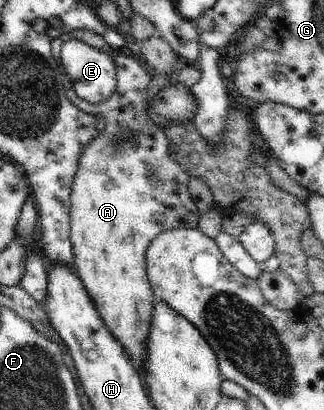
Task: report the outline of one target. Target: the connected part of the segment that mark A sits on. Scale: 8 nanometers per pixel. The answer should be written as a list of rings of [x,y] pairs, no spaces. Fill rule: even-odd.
[[[115,51],[116,88],[113,95],[102,104],[90,104],[75,95],[73,84],[63,67],[63,88],[67,99],[78,110],[94,116],[101,116],[106,128],[99,137],[85,146],[80,157],[72,192],[71,201],[71,243],[74,255],[74,266],[77,265],[79,279],[83,281],[89,297],[97,307],[97,313],[109,333],[125,350],[139,375],[145,373],[146,353],[152,311],[156,302],[146,268],[146,251],[154,237],[161,232],[175,229],[197,228],[201,213],[195,206],[187,190],[190,173],[170,158],[170,141],[159,126],[150,123],[146,114],[148,105],[148,85],[151,77],[135,58]],[[149,170],[155,171],[158,182],[149,178]]]

